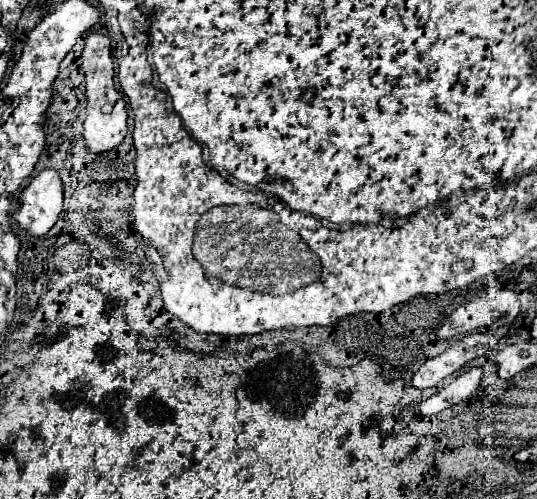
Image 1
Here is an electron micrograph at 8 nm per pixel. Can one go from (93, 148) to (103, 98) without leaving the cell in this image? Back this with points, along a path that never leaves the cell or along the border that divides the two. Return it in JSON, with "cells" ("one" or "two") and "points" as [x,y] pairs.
{"cells":"one","points":[[97,110]]}

